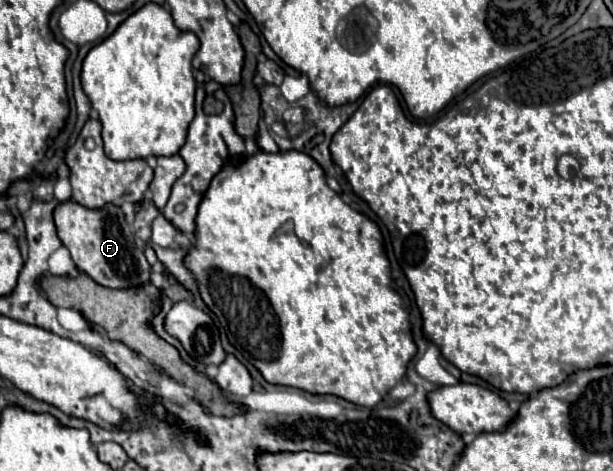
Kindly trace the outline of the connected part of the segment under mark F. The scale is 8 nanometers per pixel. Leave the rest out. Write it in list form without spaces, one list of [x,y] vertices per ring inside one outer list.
[[[68,200],[56,208],[54,224],[78,270],[86,272],[98,284],[108,288],[130,288],[146,284],[150,280],[150,266],[144,258],[144,252],[134,242],[134,234],[120,206],[104,204],[102,208],[90,210]]]

